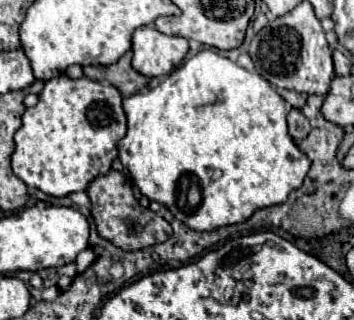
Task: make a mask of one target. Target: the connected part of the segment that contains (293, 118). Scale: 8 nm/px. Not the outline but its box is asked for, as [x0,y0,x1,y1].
[287,108,311,140]

